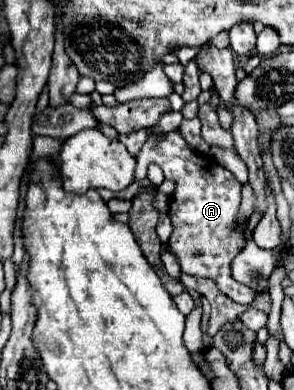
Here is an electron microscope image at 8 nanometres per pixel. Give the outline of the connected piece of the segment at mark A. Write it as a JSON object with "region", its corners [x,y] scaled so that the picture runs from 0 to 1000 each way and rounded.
{"region":[[[602,336],[507,346],[459,408],[459,464],[490,459],[503,426],[527,418],[554,433],[568,459],[602,469],[575,515],[575,556],[588,572],[575,638],[609,659],[616,695],[663,710],[718,710],[779,767],[854,782],[881,751],[861,751],[847,731],[820,731],[786,710],[786,674],[833,628],[840,587],[840,567],[806,567],[820,536],[820,469],[724,403],[663,392]]]}

